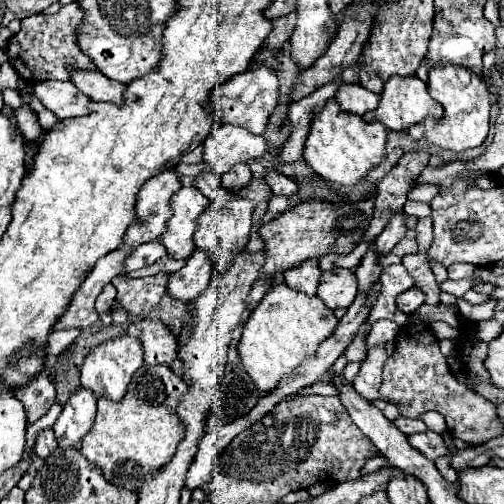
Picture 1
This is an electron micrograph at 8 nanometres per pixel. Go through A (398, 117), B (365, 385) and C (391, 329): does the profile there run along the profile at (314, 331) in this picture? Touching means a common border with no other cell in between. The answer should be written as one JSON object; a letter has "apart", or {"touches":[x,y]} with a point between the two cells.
{"A":"apart","B":"apart","C":"apart"}

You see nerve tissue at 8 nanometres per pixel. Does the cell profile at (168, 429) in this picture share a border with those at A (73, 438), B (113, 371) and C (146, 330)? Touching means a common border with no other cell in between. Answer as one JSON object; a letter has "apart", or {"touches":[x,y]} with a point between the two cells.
{"A":{"touches":[92,425]},"B":{"touches":[126,389]},"C":{"touches":[156,364]}}

